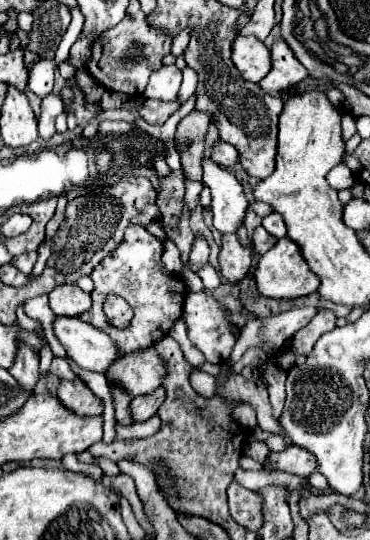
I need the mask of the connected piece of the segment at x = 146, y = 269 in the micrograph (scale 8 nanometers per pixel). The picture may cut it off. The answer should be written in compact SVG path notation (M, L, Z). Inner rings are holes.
M128 226L124 234L124 242L106 256L98 268L92 272L94 280L94 292L92 292L92 308L80 316L82 322L88 322L108 336L116 340L116 346L120 352L134 352L138 348L148 348L156 344L162 336L166 336L174 324L176 318L182 314L184 298L186 298L186 284L180 280L180 276L170 276L162 272L162 244L158 238L154 238L146 228L142 226ZM108 294L118 294L126 298L130 308L134 310L134 318L128 328L120 330L112 326L106 320L106 314L102 310L102 302Z

